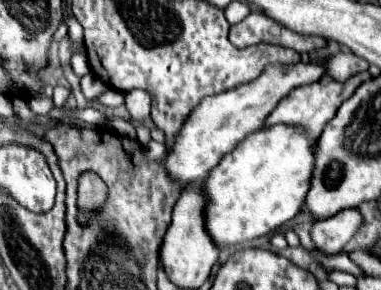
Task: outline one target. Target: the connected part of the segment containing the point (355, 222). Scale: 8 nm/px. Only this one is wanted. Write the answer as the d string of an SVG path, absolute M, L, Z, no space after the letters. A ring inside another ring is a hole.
M347 208L331 216L329 220L315 222L311 236L319 250L333 254L339 252L361 226L363 226L363 216L359 208Z

